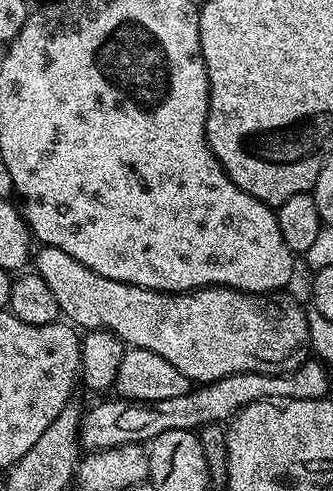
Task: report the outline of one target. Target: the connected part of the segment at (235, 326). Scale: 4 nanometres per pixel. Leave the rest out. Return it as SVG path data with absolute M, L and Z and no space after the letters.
M45 245L37 248L32 267L40 277L44 277L48 289L52 289L52 297L56 297L59 312L71 324L86 327L82 329L109 332L127 348L148 349L164 357L168 365L176 365L186 379L198 385L215 383L236 373L289 375L307 358L309 327L306 324L306 311L294 303L281 303L278 297L269 294L252 295L249 291L237 291L231 287L200 287L181 293L149 291L146 287L134 287L131 283L112 281L98 275L76 261L76 257L64 253L64 249Z

